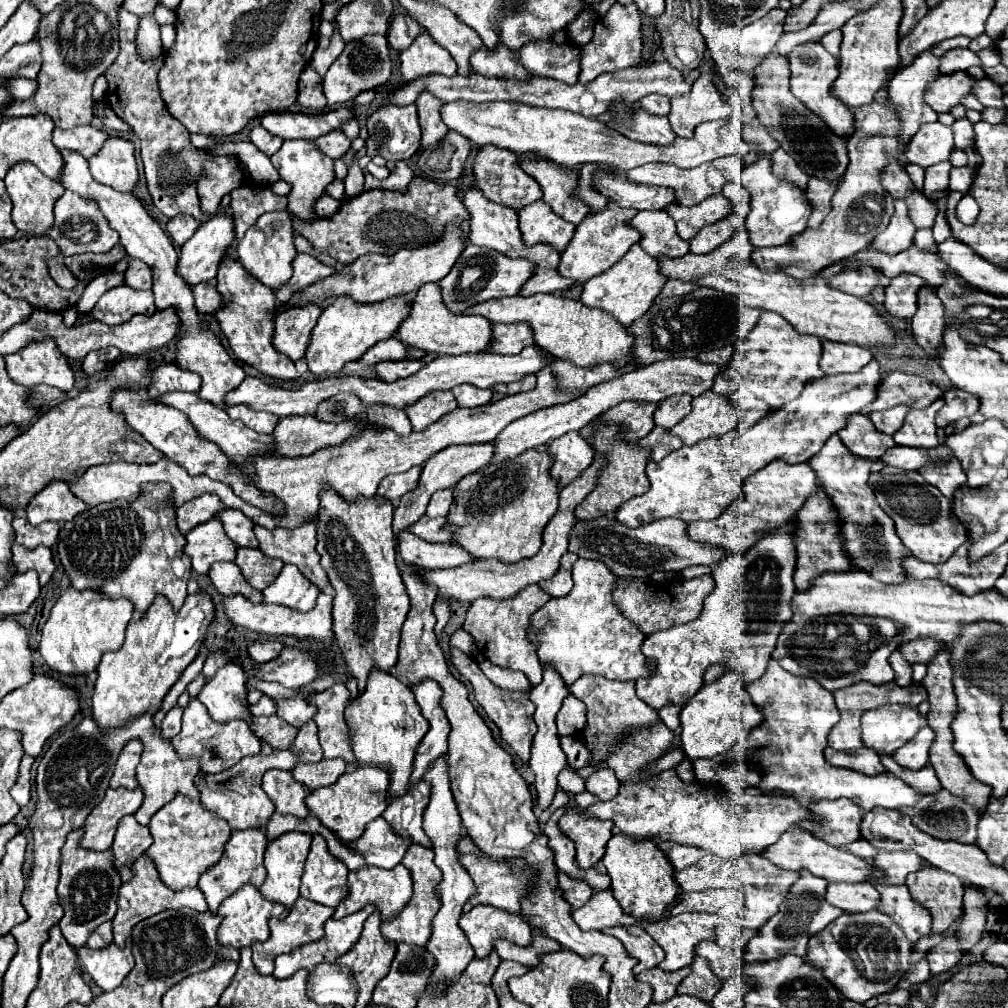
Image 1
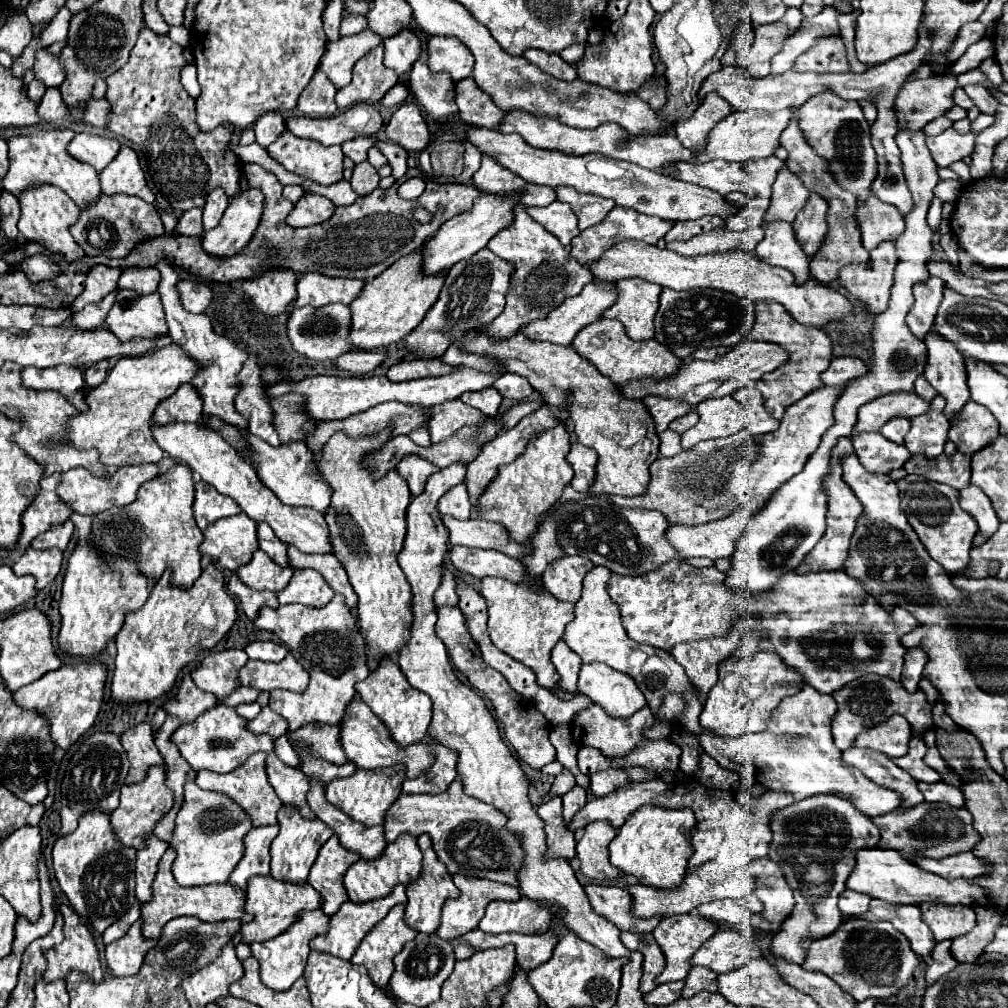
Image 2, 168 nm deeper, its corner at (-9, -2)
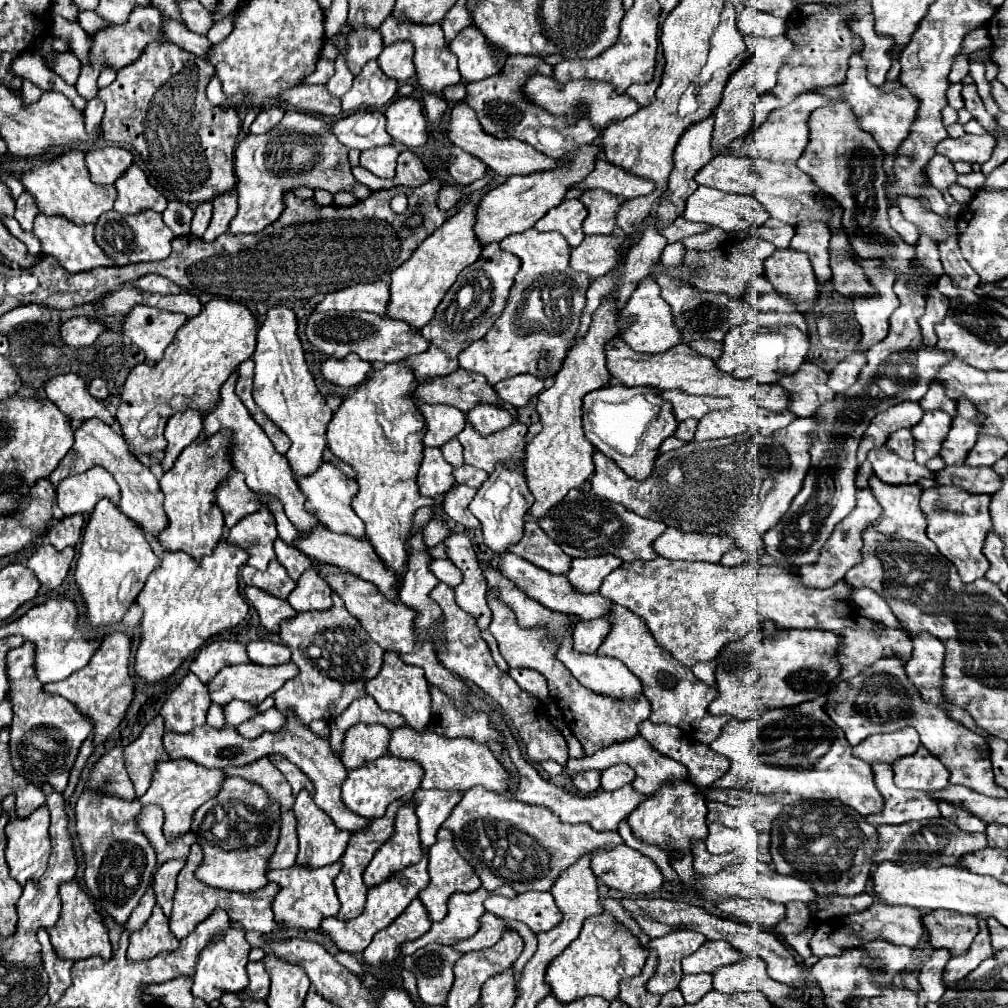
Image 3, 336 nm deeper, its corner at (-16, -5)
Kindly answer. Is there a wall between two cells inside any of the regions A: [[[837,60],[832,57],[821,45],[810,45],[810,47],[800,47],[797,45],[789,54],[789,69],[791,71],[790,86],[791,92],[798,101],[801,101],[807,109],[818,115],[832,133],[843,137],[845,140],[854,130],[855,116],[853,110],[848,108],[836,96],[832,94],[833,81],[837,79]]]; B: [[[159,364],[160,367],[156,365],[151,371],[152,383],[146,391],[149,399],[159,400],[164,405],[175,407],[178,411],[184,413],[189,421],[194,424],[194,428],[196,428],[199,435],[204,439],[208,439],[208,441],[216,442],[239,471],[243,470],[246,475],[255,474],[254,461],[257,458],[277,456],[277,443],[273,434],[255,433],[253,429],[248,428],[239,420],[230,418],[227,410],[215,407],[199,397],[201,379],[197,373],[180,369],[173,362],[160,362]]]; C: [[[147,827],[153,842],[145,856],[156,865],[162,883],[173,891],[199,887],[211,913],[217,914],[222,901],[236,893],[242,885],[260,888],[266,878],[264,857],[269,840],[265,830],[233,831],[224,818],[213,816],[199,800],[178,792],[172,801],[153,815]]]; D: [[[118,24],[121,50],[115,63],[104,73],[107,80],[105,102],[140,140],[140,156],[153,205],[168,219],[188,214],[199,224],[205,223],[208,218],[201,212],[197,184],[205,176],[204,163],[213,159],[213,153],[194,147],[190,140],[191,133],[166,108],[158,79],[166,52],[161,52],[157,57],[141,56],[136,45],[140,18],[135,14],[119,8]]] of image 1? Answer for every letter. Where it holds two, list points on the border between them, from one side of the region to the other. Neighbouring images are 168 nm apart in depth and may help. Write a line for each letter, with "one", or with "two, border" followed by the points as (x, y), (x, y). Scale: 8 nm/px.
A: one
B: two, border (197, 392), (168, 391), (159, 399)
C: two, border (232, 829), (224, 845), (223, 854), (199, 877), (197, 885)
D: one

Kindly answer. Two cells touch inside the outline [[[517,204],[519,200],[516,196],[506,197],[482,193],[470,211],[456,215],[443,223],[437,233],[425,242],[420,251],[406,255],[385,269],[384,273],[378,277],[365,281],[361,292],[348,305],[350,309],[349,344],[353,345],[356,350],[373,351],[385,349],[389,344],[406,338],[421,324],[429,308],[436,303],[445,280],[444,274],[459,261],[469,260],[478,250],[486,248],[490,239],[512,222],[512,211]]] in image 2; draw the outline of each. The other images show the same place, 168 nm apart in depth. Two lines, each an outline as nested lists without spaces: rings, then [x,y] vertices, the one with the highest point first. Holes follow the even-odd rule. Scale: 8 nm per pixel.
[[[482,193],[470,211],[456,215],[443,223],[420,249],[423,275],[446,274],[459,261],[469,260],[478,250],[486,248],[492,237],[512,222],[512,211],[519,204],[516,196],[495,196]]]
[[[417,251],[412,255],[393,263],[378,277],[364,282],[361,292],[348,305],[350,326],[348,342],[356,350],[373,351],[385,349],[414,331],[436,303],[443,286],[445,276],[423,275],[421,271],[422,254]]]

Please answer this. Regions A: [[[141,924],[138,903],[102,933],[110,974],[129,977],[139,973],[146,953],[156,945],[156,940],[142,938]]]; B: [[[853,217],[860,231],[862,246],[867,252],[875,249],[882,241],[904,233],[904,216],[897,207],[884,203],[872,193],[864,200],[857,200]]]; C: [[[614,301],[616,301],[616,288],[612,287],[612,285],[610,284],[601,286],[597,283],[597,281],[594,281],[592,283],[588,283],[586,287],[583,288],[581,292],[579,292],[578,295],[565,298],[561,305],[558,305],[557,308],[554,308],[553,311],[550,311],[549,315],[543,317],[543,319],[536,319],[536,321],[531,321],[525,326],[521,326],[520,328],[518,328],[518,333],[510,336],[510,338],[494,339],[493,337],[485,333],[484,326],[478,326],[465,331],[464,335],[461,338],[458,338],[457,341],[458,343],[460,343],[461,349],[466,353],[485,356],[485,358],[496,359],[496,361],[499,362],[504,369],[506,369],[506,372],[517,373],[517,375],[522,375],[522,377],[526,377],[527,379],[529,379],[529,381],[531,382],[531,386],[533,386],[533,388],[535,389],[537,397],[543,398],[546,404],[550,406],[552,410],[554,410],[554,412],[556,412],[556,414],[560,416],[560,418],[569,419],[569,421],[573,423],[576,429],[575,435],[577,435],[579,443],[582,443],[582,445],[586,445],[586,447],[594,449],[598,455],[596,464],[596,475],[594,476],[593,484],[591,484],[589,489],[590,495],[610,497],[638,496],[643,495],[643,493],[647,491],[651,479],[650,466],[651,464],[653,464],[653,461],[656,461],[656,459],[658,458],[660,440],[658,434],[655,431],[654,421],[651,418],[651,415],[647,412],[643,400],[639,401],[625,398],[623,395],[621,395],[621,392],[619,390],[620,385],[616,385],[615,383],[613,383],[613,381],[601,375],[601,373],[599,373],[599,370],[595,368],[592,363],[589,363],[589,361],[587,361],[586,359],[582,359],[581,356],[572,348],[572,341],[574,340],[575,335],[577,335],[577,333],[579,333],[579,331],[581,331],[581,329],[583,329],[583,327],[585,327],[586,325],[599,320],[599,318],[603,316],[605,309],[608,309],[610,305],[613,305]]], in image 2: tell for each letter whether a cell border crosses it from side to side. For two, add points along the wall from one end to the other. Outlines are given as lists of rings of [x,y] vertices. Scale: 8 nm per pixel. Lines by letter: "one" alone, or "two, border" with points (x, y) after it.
A: two, border (139, 920), (120, 937), (106, 944)
B: one
C: two, border (518, 333), (521, 332), (532, 341), (544, 340), (571, 346)

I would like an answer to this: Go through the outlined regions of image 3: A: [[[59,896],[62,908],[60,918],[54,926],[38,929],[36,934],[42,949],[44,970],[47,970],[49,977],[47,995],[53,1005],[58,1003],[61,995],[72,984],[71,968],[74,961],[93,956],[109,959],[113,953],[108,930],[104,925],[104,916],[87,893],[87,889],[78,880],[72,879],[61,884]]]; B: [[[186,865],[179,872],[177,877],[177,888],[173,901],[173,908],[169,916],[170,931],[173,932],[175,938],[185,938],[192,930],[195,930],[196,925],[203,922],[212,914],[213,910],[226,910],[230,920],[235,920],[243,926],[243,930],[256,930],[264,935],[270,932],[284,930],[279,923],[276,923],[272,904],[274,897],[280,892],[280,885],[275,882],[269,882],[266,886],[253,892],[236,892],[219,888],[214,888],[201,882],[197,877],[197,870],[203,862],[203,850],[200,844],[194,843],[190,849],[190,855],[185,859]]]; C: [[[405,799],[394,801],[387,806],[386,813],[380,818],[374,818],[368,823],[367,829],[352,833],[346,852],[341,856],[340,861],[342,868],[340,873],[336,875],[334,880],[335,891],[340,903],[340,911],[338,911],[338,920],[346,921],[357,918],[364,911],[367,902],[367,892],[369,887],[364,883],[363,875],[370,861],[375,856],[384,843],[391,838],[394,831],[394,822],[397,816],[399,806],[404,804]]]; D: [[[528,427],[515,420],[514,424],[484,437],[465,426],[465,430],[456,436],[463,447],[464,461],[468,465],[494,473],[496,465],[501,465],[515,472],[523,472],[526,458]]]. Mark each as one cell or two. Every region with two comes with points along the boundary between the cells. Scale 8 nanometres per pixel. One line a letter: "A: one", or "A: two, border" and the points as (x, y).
A: two, border (47, 929), (47, 934), (53, 948), (62, 957), (67, 957), (73, 961)
B: one
C: one
D: one

